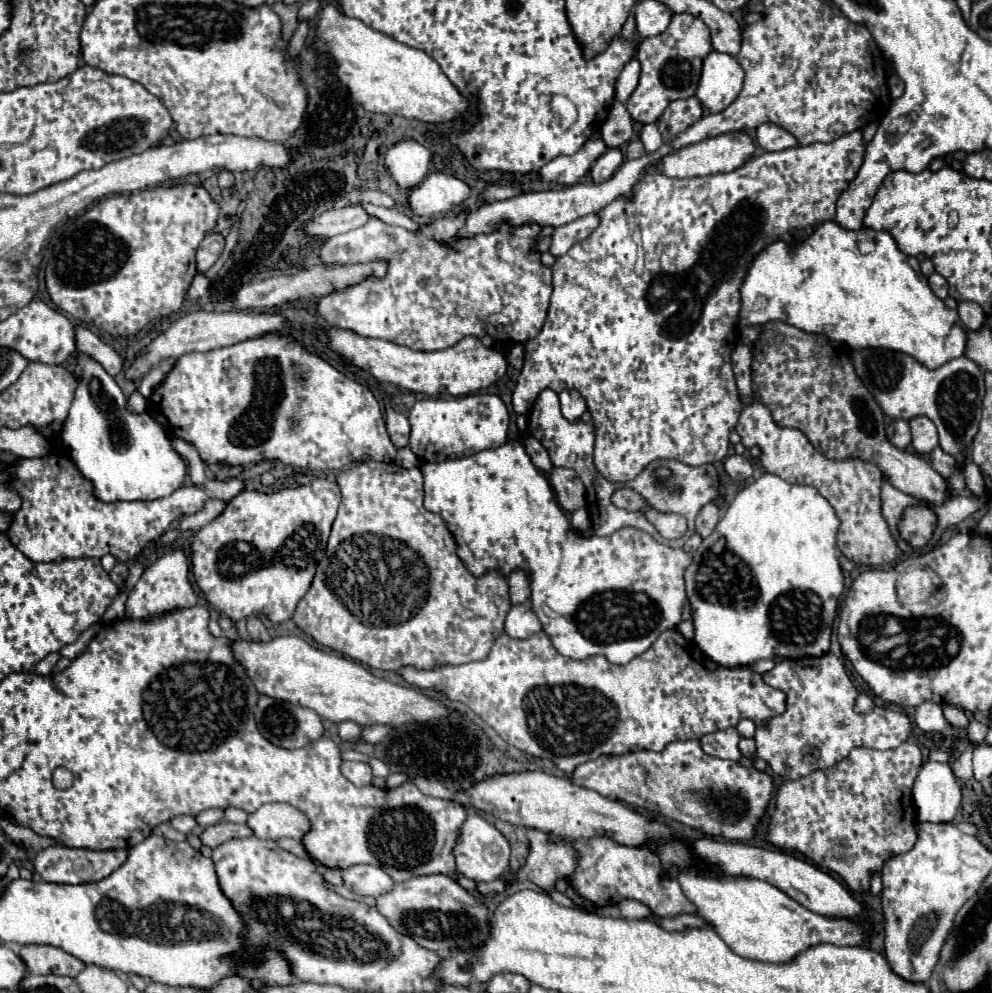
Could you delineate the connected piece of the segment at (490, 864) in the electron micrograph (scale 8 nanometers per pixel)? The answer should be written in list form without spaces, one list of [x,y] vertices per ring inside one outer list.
[[[469,813],[459,831],[457,843],[453,847],[453,855],[455,855],[455,865],[459,875],[469,877],[473,881],[493,881],[509,869],[511,851],[509,851],[507,839],[489,821],[485,821],[477,813]]]

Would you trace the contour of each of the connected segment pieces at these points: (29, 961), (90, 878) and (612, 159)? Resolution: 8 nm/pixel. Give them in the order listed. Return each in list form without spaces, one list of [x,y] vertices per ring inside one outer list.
[[[25,945],[19,953],[27,969],[35,975],[67,975],[75,977],[85,963],[51,945]]]
[[[47,847],[39,851],[33,859],[35,871],[41,875],[47,883],[69,883],[69,885],[81,885],[81,883],[95,883],[111,875],[115,869],[119,869],[127,861],[125,849],[111,849],[111,851],[89,851],[89,849],[69,849],[69,847]]]
[[[607,149],[607,153],[603,153],[603,155],[593,163],[593,167],[591,167],[591,177],[593,177],[593,181],[595,181],[595,183],[601,183],[601,181],[609,179],[609,177],[617,171],[617,167],[621,165],[621,161],[623,161],[621,151],[617,151],[617,149]]]

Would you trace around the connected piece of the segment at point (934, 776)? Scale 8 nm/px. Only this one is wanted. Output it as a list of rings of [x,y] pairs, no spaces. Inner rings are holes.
[[[927,761],[915,779],[917,819],[929,823],[953,821],[962,801],[961,787],[949,763]]]

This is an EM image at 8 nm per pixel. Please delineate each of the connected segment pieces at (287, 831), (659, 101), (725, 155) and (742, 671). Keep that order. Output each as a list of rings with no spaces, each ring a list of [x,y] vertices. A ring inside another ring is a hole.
[[[267,803],[249,815],[249,827],[259,839],[303,839],[311,831],[307,815],[287,803]]]
[[[687,13],[673,15],[667,31],[655,37],[647,37],[637,47],[637,57],[641,63],[641,79],[637,89],[627,101],[627,111],[637,123],[657,123],[661,113],[671,101],[689,99],[695,95],[701,75],[703,59],[711,53],[711,37],[707,25]]]
[[[735,131],[735,133],[725,133],[717,137],[709,137],[705,141],[687,145],[671,155],[667,155],[657,169],[669,177],[705,177],[705,175],[715,175],[715,173],[727,173],[735,171],[741,167],[749,157],[753,157],[757,151],[753,139],[745,131]]]
[[[667,629],[639,657],[627,665],[613,665],[603,655],[593,655],[583,661],[559,655],[549,637],[539,631],[529,639],[513,639],[501,635],[487,659],[463,665],[441,665],[437,669],[401,667],[397,673],[419,689],[441,693],[451,701],[467,705],[489,727],[493,727],[509,745],[539,759],[551,759],[561,771],[573,773],[577,765],[593,761],[601,755],[625,755],[631,751],[663,751],[673,741],[701,739],[719,729],[737,727],[741,717],[751,719],[757,727],[785,711],[785,693],[769,687],[751,665],[721,667],[707,659],[699,647],[685,639],[677,629]]]

